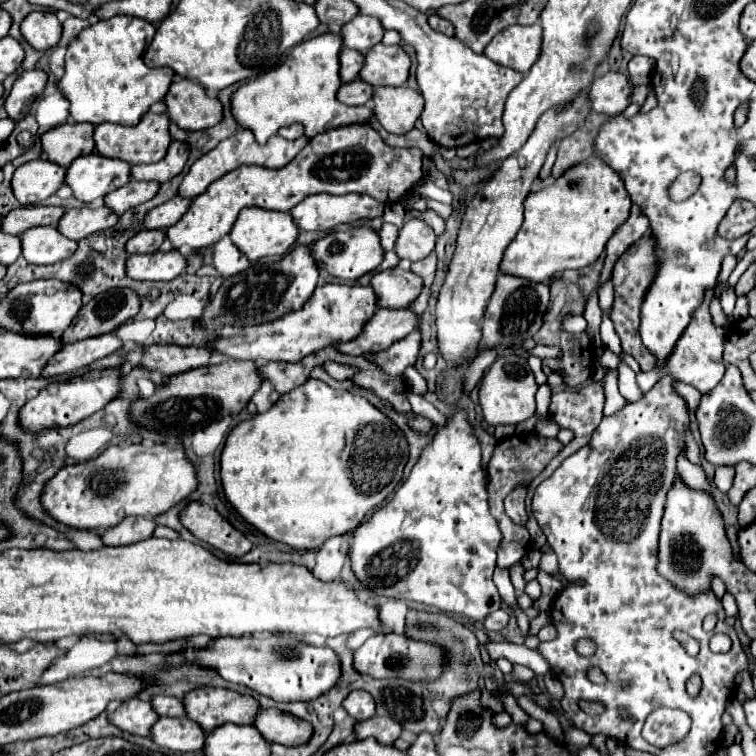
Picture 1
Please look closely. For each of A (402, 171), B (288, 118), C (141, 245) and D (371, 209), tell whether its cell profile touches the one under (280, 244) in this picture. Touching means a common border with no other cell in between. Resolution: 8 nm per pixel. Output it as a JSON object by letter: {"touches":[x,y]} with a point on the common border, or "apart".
{"A":{"touches":[256,207]},"B":"apart","C":"apart","D":{"touches":[294,221]}}

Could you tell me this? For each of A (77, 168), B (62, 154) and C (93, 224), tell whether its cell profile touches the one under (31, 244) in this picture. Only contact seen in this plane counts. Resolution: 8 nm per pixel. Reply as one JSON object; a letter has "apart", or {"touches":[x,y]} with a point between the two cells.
{"A":"apart","B":"apart","C":{"touches":[65,235]}}

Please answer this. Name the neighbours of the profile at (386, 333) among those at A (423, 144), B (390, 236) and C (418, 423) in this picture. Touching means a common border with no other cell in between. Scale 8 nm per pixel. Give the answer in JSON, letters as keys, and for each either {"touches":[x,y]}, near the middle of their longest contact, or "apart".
{"A":"apart","B":"apart","C":"apart"}

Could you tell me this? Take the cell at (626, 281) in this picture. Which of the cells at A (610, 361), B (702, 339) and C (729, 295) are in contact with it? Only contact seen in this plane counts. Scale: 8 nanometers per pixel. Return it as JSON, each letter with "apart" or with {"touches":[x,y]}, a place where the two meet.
{"A":{"touches":[634,359]},"B":{"touches":[649,370]},"C":"apart"}

